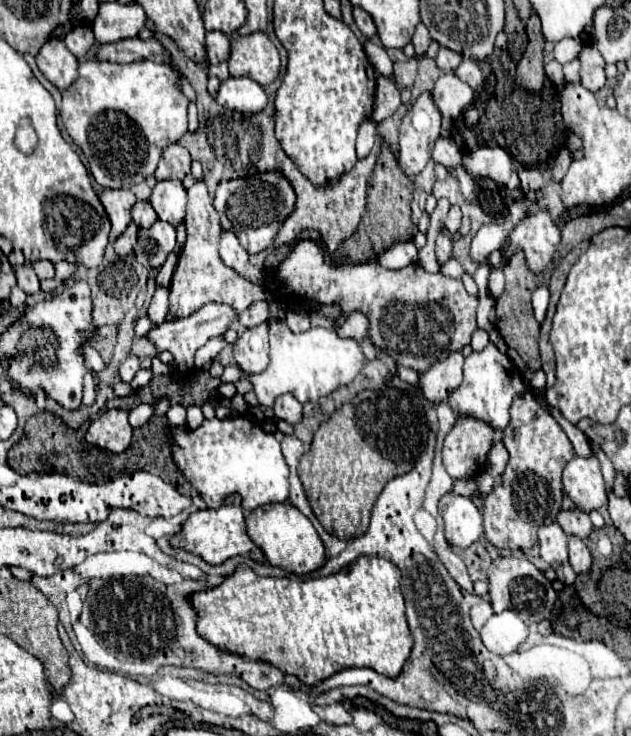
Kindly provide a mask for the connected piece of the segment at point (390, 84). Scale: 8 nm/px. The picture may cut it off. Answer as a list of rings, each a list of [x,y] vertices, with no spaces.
[[[378,76],[376,82],[376,98],[374,98],[374,110],[372,110],[372,120],[374,122],[382,122],[386,118],[390,118],[398,106],[400,106],[400,90],[396,86],[396,82],[388,76]]]

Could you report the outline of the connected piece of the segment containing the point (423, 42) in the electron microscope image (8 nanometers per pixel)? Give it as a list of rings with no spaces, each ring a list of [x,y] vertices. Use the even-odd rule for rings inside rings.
[[[418,24],[416,26],[416,32],[414,32],[414,36],[412,36],[412,44],[414,44],[414,48],[416,48],[416,54],[420,56],[420,54],[424,54],[426,50],[428,50],[428,44],[432,42],[432,36],[430,36],[430,32],[428,32],[428,28],[424,26],[424,24]]]

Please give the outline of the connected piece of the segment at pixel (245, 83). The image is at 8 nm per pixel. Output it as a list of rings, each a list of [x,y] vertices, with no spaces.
[[[242,76],[242,78],[224,80],[216,100],[224,108],[230,108],[242,114],[258,114],[266,108],[268,94],[256,80]]]

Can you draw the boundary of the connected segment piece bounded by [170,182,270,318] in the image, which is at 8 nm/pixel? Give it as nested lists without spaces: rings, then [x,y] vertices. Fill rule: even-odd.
[[[196,182],[192,188],[188,188],[184,220],[186,220],[186,228],[188,228],[188,240],[182,248],[176,272],[170,282],[170,314],[172,316],[186,318],[210,302],[228,304],[234,308],[236,314],[240,314],[252,302],[270,298],[270,294],[262,286],[246,280],[244,276],[240,276],[236,270],[228,268],[222,262],[222,258],[218,254],[218,236],[222,232],[220,214],[214,210],[212,198],[210,198],[204,182]]]

